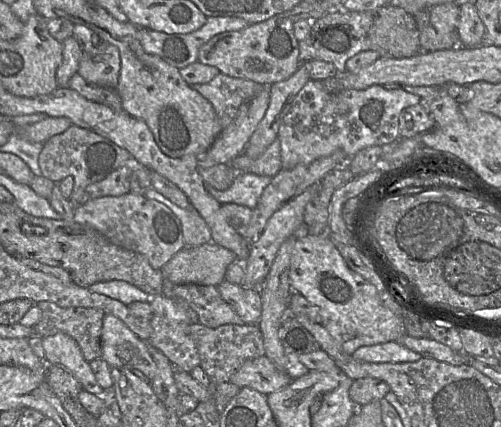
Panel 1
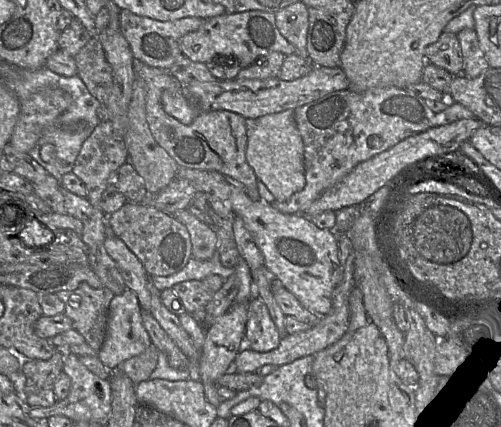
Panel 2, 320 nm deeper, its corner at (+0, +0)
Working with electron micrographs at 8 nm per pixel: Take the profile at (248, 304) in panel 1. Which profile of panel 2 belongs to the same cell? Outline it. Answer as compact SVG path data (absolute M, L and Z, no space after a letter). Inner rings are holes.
M258 297L248 302L248 320L245 330L245 347L259 353L276 349L281 341L268 307Z

